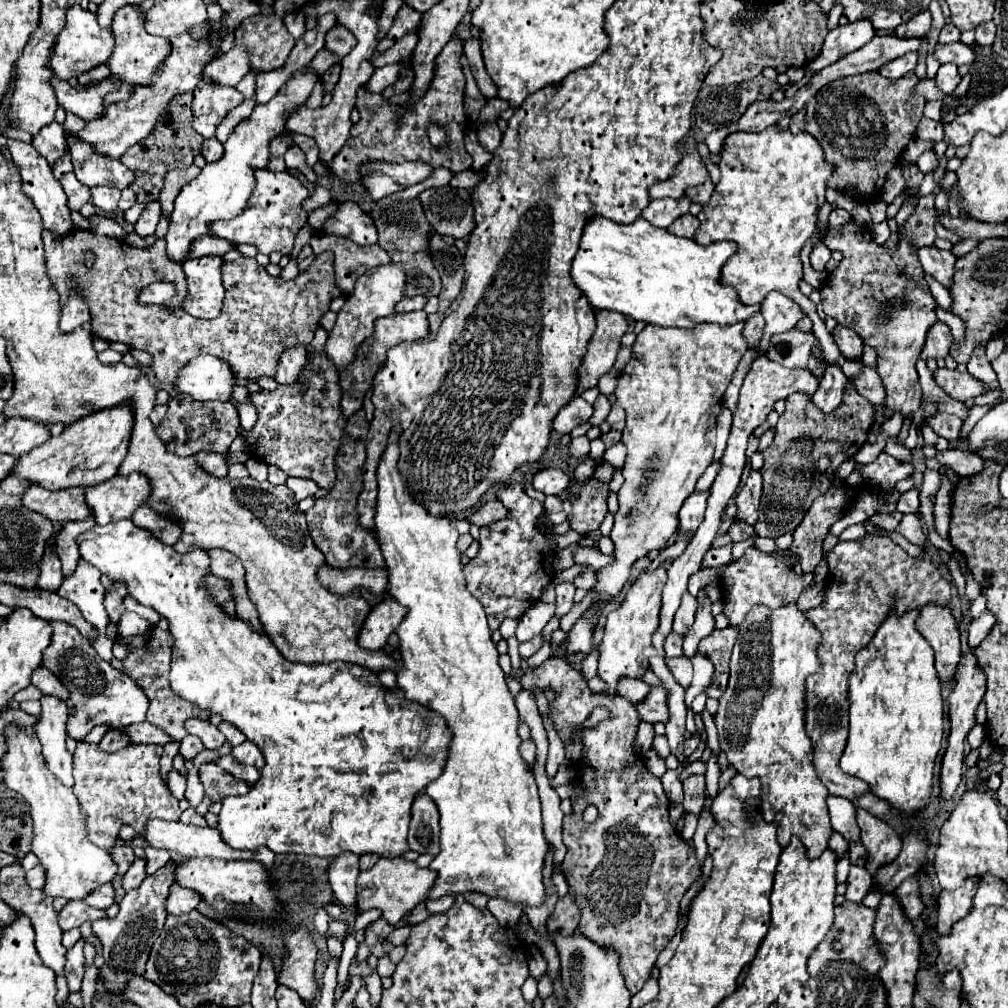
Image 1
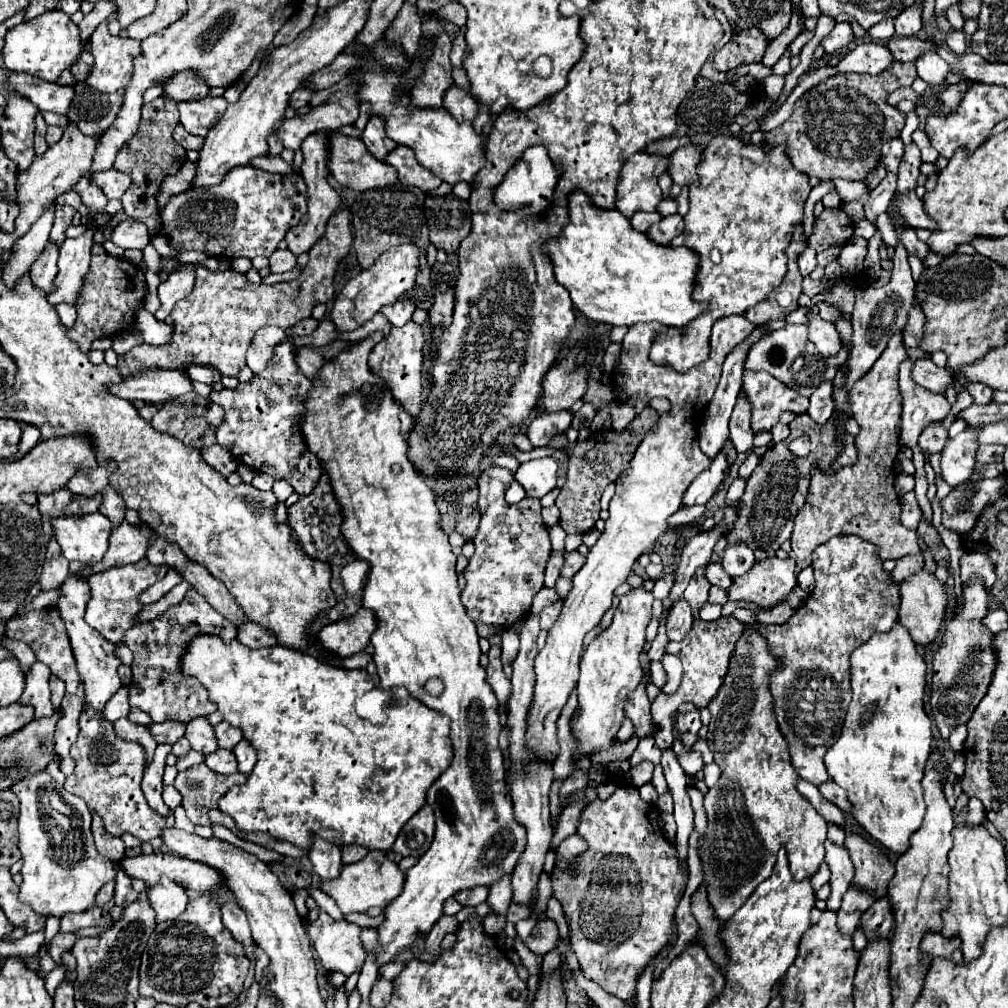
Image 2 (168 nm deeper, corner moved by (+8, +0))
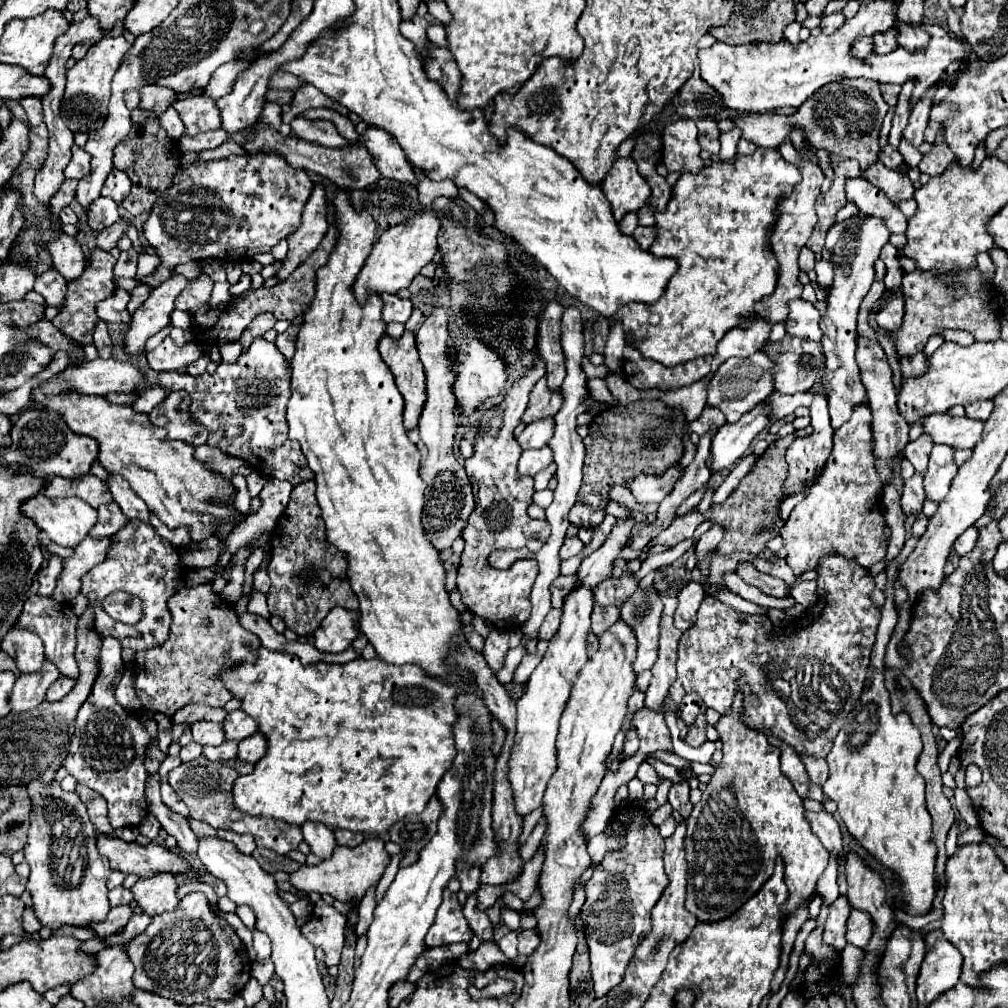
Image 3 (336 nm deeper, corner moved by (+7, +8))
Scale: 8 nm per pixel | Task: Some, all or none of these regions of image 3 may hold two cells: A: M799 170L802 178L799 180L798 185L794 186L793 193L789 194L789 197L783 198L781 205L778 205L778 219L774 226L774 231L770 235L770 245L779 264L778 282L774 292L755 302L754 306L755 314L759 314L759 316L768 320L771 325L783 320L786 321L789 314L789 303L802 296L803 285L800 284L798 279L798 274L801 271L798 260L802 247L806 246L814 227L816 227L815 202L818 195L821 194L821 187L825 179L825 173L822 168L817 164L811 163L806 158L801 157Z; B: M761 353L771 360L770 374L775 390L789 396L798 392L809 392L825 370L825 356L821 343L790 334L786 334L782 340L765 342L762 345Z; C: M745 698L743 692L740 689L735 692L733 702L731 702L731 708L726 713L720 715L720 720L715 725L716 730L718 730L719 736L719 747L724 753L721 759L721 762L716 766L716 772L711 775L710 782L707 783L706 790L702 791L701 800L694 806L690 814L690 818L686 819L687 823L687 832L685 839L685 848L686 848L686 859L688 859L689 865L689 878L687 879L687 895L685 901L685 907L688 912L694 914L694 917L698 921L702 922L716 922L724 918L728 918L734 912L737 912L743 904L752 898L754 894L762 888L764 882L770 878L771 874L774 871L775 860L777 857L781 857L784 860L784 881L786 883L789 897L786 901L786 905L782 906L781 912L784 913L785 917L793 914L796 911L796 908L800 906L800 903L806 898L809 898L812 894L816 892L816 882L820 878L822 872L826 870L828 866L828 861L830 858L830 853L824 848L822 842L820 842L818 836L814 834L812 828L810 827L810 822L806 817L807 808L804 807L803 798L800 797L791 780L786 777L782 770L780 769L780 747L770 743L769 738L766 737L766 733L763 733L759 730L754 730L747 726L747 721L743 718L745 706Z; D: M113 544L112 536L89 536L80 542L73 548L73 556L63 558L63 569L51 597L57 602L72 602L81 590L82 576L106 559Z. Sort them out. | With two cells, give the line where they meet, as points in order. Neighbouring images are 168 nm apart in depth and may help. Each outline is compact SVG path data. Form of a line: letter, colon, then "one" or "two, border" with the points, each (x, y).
A: one
B: one
C: one
D: one

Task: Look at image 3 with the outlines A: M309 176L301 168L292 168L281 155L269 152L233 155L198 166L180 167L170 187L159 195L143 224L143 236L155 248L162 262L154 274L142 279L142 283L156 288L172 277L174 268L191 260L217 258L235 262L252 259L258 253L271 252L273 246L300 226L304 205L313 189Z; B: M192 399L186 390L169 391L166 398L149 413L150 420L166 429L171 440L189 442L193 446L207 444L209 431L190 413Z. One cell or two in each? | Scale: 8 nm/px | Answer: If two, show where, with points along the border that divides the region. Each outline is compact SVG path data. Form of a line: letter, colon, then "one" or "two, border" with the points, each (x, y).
A: one
B: one

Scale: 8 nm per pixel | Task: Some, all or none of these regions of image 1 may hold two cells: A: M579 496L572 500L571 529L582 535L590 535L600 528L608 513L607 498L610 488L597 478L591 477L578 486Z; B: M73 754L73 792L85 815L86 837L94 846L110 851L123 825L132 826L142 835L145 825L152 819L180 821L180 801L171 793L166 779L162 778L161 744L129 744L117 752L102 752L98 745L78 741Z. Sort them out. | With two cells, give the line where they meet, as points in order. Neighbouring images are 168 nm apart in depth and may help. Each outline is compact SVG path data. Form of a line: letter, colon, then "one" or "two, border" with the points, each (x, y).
A: one
B: one

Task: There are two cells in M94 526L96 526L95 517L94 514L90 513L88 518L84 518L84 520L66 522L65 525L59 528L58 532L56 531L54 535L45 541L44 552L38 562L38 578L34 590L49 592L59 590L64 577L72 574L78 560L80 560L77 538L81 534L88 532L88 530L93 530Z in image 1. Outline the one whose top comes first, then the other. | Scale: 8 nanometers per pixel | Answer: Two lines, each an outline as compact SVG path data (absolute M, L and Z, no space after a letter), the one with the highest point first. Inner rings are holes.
M90 513L84 520L66 522L59 528L55 550L62 564L61 571L64 577L72 574L80 560L77 538L88 530L93 530L94 526L96 526L95 517Z
M58 532L50 536L44 544L44 552L38 562L38 578L34 590L56 592L64 579L62 564L55 550Z

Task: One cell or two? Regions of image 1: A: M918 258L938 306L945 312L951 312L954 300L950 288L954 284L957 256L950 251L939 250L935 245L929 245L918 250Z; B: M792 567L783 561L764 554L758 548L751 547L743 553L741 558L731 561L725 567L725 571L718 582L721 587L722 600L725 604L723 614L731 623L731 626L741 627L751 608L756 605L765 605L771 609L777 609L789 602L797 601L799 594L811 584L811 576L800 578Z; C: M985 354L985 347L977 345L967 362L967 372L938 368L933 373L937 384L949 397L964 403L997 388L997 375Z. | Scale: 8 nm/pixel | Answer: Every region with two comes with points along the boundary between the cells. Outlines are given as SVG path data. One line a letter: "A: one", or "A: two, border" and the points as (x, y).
A: two, border (926, 274), (928, 273), (949, 290)
B: one
C: two, border (967, 371), (980, 379), (989, 389)

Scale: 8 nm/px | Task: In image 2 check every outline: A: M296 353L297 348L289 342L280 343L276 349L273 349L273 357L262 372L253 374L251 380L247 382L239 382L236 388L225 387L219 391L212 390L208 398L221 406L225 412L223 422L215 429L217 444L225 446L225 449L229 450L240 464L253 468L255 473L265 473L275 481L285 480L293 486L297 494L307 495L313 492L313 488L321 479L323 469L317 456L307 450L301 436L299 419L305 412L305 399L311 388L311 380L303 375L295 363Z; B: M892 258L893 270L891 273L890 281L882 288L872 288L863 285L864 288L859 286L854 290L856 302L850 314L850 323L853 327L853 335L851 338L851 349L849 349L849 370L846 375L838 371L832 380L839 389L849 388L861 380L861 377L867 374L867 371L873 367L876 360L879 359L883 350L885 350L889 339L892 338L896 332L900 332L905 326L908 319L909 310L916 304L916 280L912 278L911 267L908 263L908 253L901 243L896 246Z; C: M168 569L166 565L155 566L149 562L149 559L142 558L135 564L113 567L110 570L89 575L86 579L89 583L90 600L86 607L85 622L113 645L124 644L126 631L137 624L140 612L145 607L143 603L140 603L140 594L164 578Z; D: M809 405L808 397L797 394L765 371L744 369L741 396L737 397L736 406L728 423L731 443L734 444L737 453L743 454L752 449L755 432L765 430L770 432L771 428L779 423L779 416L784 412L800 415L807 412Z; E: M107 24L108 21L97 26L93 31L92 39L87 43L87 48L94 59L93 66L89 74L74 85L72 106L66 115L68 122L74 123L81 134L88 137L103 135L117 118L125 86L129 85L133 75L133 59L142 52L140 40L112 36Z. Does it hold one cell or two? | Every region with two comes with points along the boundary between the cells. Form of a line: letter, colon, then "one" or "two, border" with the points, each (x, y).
A: one
B: one
C: one
D: two, border (741, 396), (749, 402), (751, 409), (749, 424), (754, 432)
E: one

